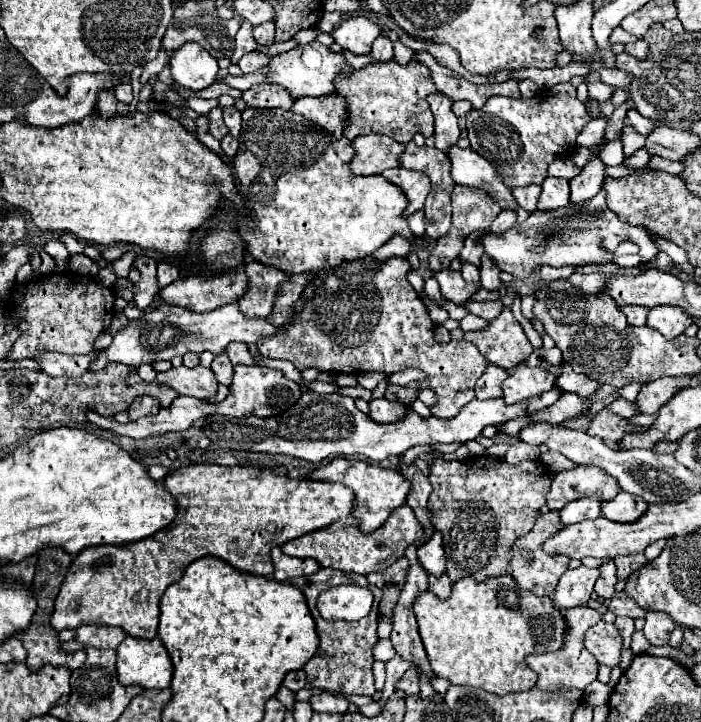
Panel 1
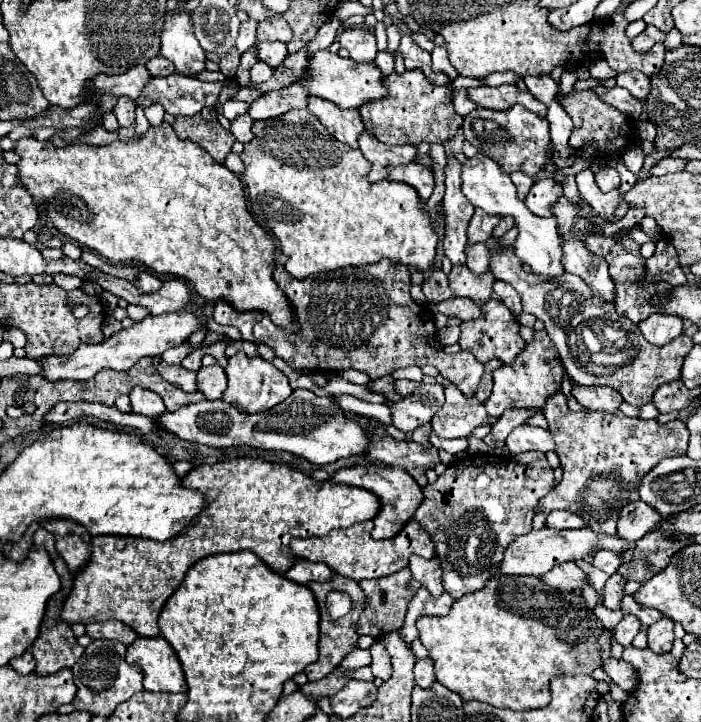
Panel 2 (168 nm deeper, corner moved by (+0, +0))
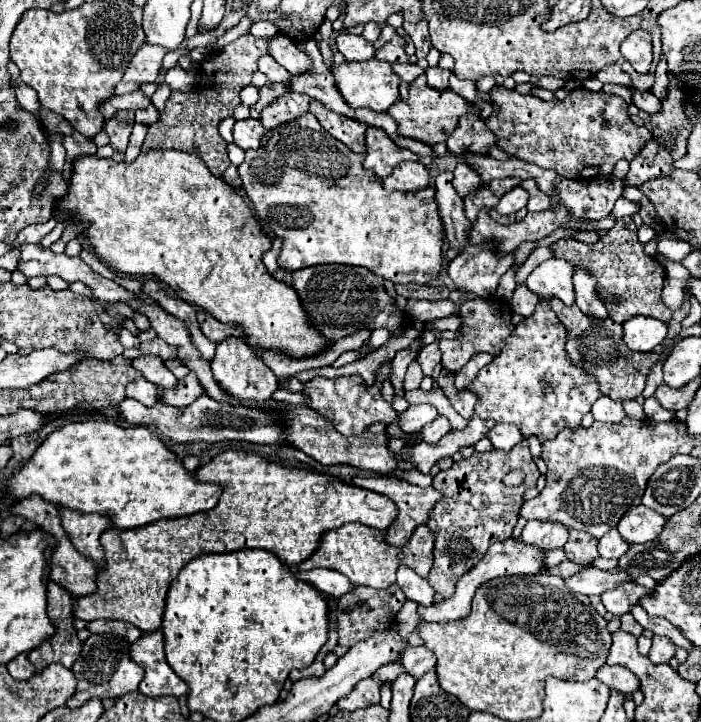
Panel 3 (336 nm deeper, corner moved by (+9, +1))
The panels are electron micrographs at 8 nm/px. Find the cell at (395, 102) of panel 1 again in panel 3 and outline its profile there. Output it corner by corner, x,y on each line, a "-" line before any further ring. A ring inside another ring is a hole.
418,76
410,86
408,86
408,98
406,100
396,100
390,108
388,114
396,120
398,124
398,134
412,138
412,140
420,140
428,146
434,146
438,142
446,142
450,138
450,134
454,132
458,118
466,112
478,112
476,108
472,108
464,98
460,98
456,92
452,90
444,90
438,92
434,88
430,88
426,84
426,76

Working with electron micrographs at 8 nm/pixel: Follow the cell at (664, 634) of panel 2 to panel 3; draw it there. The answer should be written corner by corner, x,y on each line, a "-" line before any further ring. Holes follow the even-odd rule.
654,636
648,658
650,658
654,664
668,662
668,660
674,656
674,650
676,650
676,646
670,644
670,640
666,640
666,636

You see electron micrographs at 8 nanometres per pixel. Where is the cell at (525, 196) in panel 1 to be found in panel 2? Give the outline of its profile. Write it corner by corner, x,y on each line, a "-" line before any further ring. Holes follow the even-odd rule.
511,173
509,177
511,177
511,181
513,181
515,187
517,187
517,197
523,201
523,197
529,193
531,185
535,183
533,177
529,177
529,175
525,175
525,173

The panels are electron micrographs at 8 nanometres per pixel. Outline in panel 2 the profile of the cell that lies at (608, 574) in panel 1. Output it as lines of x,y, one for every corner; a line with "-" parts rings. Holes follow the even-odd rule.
617,573
611,575
605,583
603,589
603,605
609,609
619,609
621,607
621,599
625,597
625,579
619,577

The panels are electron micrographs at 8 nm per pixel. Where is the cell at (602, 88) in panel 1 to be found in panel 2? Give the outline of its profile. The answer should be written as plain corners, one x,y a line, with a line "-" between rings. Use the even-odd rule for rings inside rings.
597,87
595,93
607,101
609,105
617,107
619,111
627,113
627,115
633,115
633,119
639,119
641,113
643,113
643,103
639,99
635,99
627,89
621,89
621,87
613,87
613,89
607,89
607,87

